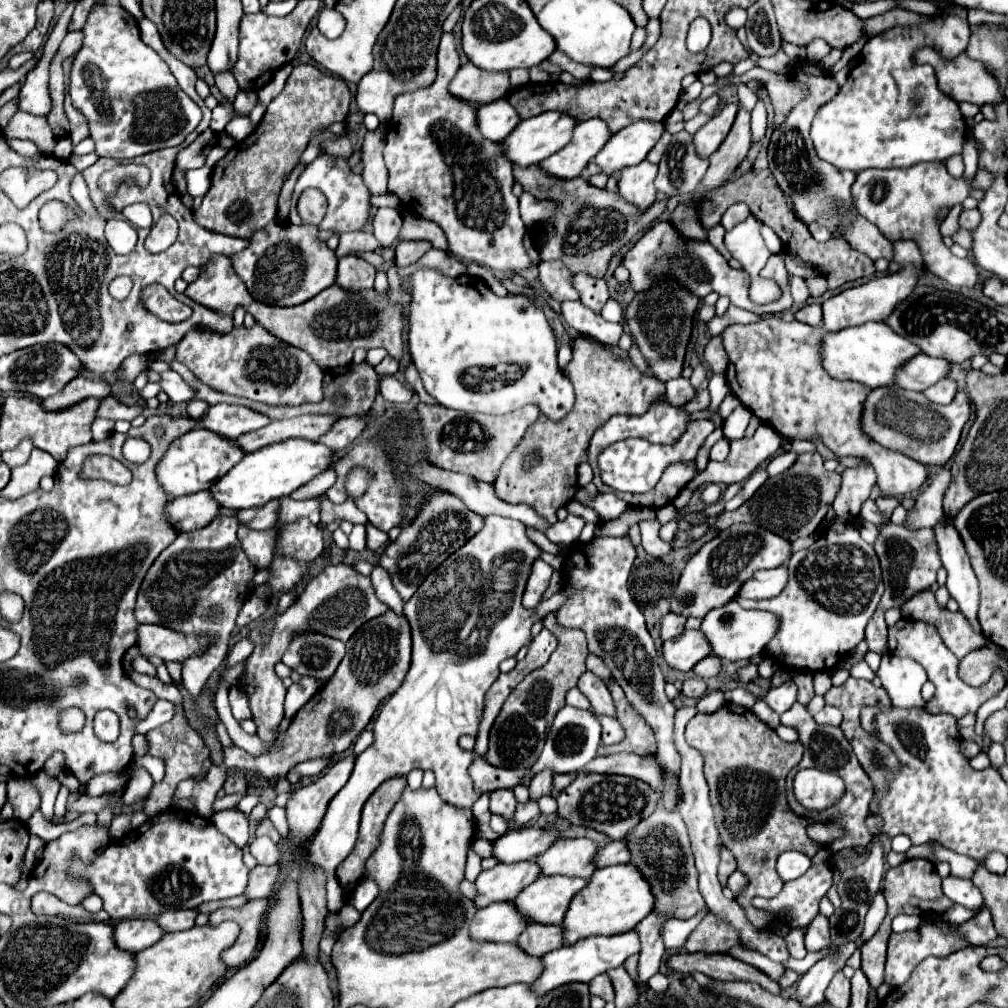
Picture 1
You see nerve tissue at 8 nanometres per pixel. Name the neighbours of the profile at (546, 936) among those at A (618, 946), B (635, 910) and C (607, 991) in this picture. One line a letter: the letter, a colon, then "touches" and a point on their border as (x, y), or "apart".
A: touches (553, 949)
B: touches (563, 934)
C: apart

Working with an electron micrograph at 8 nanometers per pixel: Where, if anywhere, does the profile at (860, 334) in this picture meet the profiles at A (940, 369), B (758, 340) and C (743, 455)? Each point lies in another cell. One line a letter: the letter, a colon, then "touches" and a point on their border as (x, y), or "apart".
A: touches (903, 366)
B: touches (831, 375)
C: apart

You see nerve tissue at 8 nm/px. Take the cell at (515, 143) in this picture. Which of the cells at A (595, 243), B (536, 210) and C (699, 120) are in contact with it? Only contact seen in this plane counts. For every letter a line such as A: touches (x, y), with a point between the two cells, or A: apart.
A: touches (526, 166)
B: apart
C: apart

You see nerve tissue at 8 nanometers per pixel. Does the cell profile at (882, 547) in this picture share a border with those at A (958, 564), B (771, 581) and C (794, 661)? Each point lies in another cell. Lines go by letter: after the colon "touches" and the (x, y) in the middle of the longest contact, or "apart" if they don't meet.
A: touches (934, 541)
B: apart
C: touches (881, 573)

